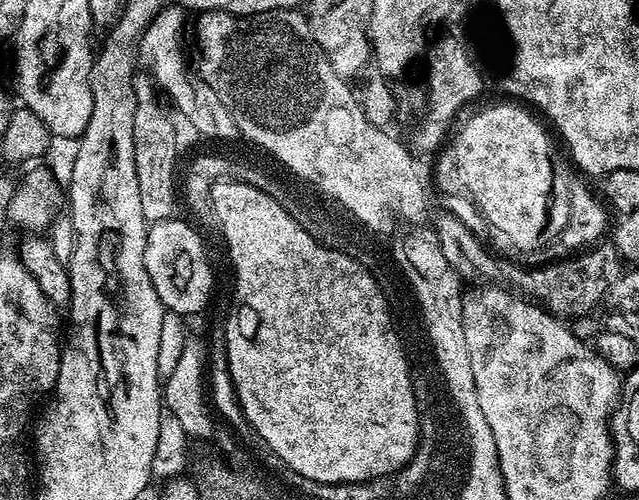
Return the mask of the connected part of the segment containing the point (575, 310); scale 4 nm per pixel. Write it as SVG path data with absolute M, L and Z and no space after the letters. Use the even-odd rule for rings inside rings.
M609 242L600 243L597 247L582 253L579 258L571 258L555 262L547 266L525 270L515 262L498 259L496 275L503 278L510 287L537 299L552 315L568 318L577 314L587 313L599 300L606 297L606 291L611 282L621 272L621 257L615 246ZM595 280L598 286L591 286Z

